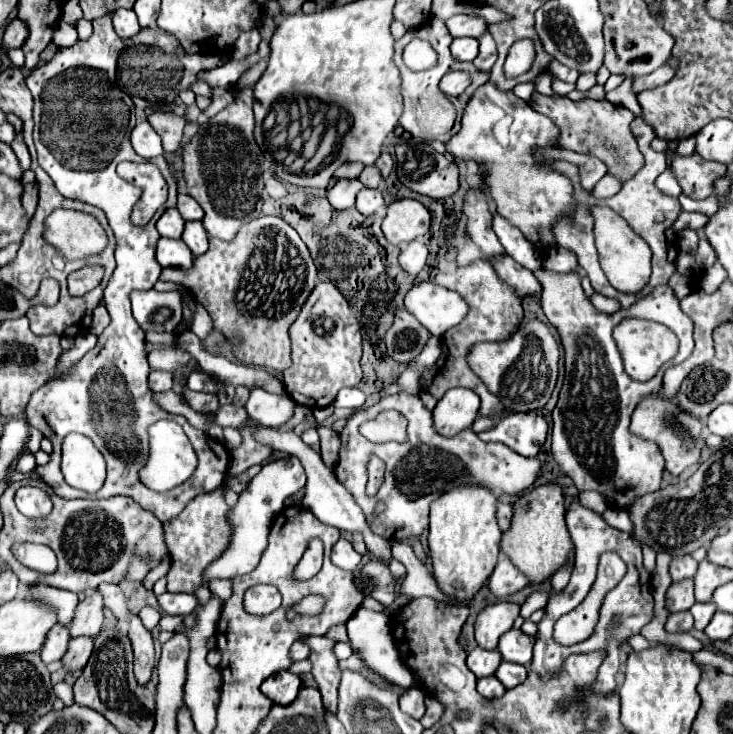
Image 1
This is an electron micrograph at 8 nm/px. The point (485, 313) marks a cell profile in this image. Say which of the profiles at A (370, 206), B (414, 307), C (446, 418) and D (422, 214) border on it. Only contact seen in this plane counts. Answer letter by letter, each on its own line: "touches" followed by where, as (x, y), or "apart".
A: apart
B: touches (460, 297)
C: touches (465, 387)
D: apart

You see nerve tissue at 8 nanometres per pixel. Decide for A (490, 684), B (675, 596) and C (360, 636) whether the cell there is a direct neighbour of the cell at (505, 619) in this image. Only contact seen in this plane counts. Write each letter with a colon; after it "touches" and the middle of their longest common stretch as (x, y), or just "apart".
A: apart
B: apart
C: apart

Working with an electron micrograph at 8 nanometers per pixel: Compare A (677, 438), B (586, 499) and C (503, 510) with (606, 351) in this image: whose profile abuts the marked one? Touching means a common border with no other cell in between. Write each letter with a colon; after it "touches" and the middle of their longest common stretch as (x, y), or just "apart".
A: touches (642, 436)
B: touches (600, 493)
C: apart

